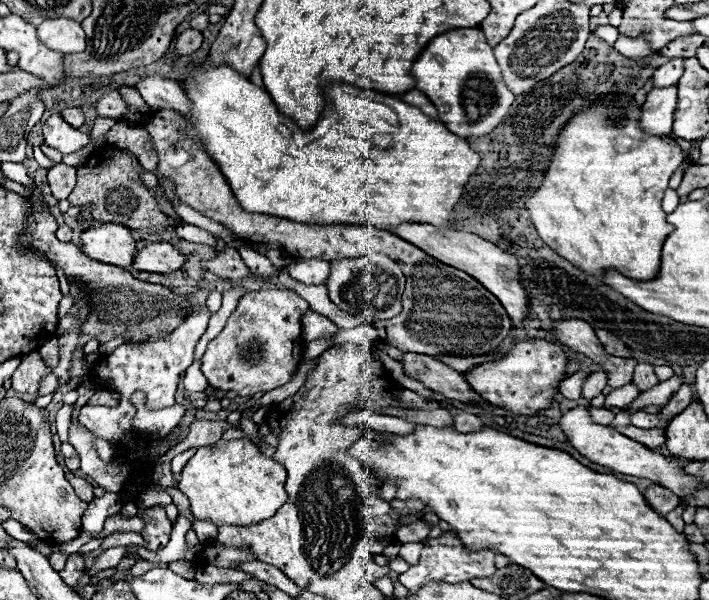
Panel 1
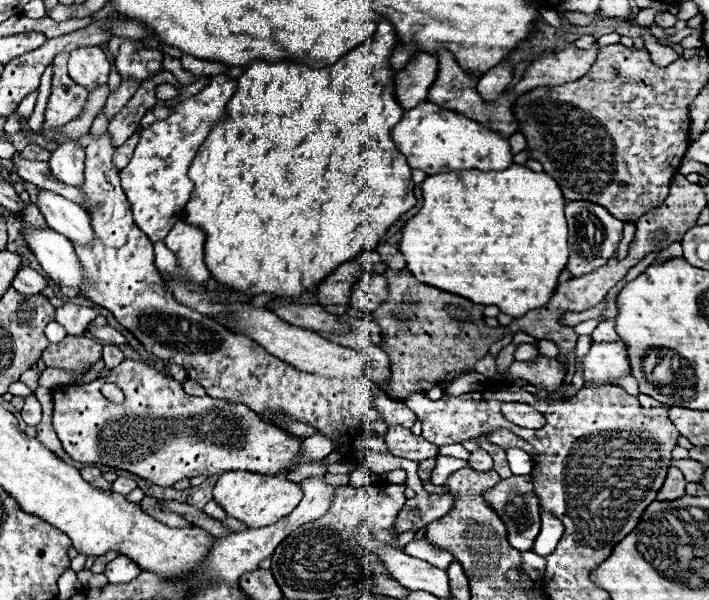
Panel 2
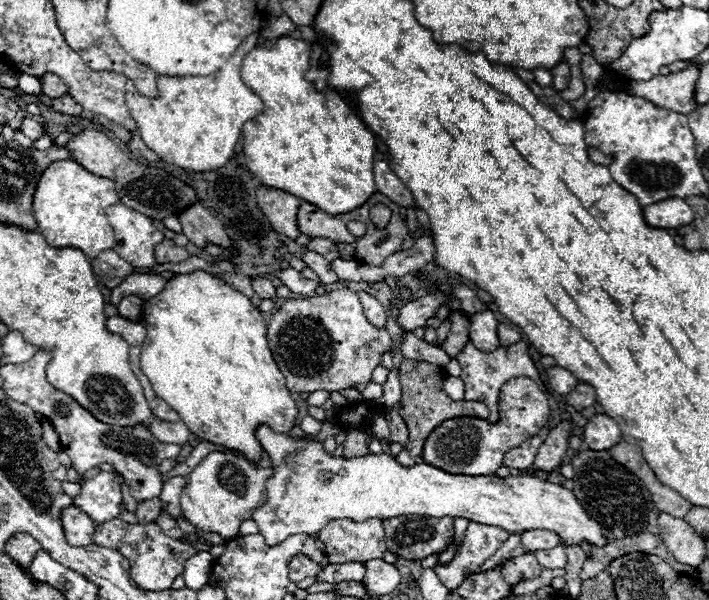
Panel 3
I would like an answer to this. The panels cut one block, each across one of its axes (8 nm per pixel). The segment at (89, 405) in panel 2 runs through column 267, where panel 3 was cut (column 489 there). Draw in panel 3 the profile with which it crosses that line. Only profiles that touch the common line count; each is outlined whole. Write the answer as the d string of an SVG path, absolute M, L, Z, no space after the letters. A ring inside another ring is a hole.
M520 376L508 380L500 390L498 412L500 420L496 424L472 416L444 420L442 422L444 426L434 428L432 434L428 436L422 458L428 460L428 464L436 464L438 468L444 468L446 472L452 474L468 474L468 476L494 474L502 466L504 454L508 450L536 436L546 426L550 416L550 406L546 394L530 378Z

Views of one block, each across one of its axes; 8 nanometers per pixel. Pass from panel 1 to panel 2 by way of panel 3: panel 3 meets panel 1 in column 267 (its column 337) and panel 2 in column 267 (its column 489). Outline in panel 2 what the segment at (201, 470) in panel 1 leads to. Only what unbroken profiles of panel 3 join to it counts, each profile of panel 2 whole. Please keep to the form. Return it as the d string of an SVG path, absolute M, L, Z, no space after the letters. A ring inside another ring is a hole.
M238 470L238 472L224 472L218 478L212 496L214 502L222 506L228 516L244 522L248 528L262 528L274 524L276 520L292 512L302 500L302 490L296 482L290 482L284 476L264 476Z

